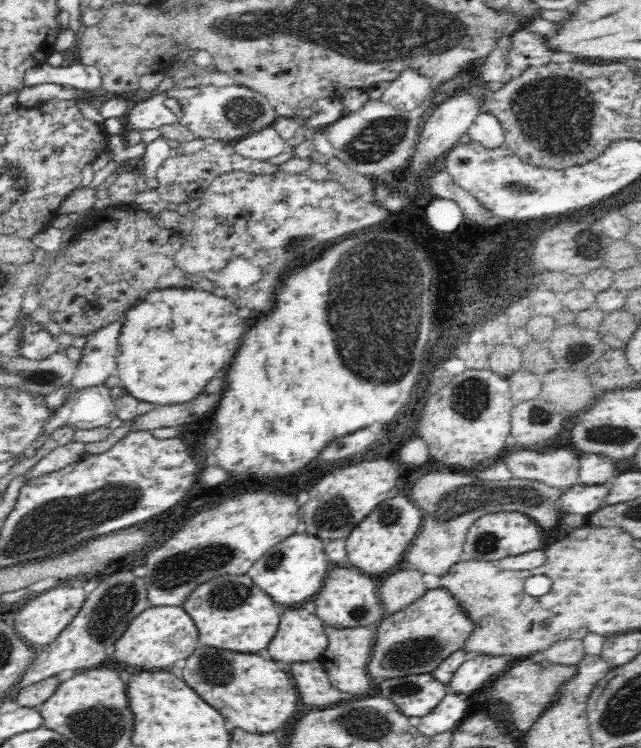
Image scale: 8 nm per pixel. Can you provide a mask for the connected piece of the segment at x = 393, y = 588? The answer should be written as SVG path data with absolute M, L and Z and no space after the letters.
M400 569L390 574L377 591L380 592L381 605L386 615L398 612L418 600L425 592L423 574L417 570Z

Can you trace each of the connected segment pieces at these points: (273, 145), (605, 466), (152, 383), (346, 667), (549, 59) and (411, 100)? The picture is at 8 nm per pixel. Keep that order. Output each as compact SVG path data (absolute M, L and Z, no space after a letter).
M272 125L258 132L239 137L231 142L232 148L244 158L266 161L284 153L286 141L273 129Z
M593 452L579 456L578 470L584 485L599 485L618 475L612 458Z
M166 288L146 294L136 308L125 313L119 335L118 378L120 384L138 400L152 404L182 404L194 400L216 372L230 366L240 340L246 334L244 320L236 314L238 308L220 296L192 288Z
M325 625L324 634L327 638L327 645L321 652L319 661L327 672L330 684L346 695L347 698L375 694L376 681L371 678L367 671L367 664L375 643L375 626L336 628Z
M520 28L512 34L507 62L514 66L518 73L530 67L544 66L554 62L568 62L572 58L574 58L572 54L552 48L544 36Z
M408 67L389 82L381 99L399 110L415 110L432 92L433 86L432 78L420 73L420 69Z

